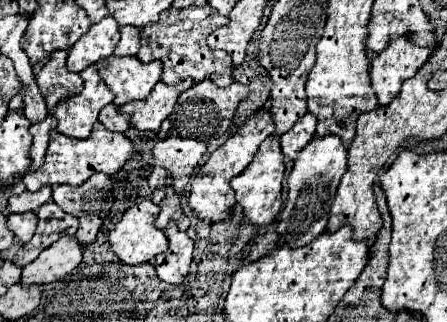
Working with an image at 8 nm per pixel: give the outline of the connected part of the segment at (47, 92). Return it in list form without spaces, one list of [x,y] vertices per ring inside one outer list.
[[[55,51],[51,61],[45,63],[41,73],[37,75],[37,85],[41,95],[45,97],[47,109],[53,109],[59,99],[63,99],[67,93],[79,93],[83,89],[81,77],[77,73],[67,71],[65,67],[67,61],[67,51]]]

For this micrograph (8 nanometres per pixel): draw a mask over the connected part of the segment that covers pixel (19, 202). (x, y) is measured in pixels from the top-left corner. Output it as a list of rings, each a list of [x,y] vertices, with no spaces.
[[[41,187],[39,191],[23,191],[21,195],[11,195],[9,197],[9,211],[11,213],[27,213],[27,211],[37,211],[41,205],[51,201],[51,187]]]

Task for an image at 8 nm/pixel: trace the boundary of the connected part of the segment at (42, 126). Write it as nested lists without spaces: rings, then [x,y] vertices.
[[[47,117],[39,125],[31,125],[29,129],[33,135],[33,145],[31,145],[31,169],[27,169],[27,173],[37,171],[39,165],[43,165],[45,151],[49,145],[49,133],[51,133],[51,129],[55,129],[55,119]]]

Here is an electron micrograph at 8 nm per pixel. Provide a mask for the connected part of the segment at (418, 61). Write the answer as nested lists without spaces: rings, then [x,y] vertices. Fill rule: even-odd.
[[[407,37],[393,39],[371,63],[371,87],[379,105],[389,105],[401,91],[405,79],[411,79],[431,57],[431,49],[417,47]]]

